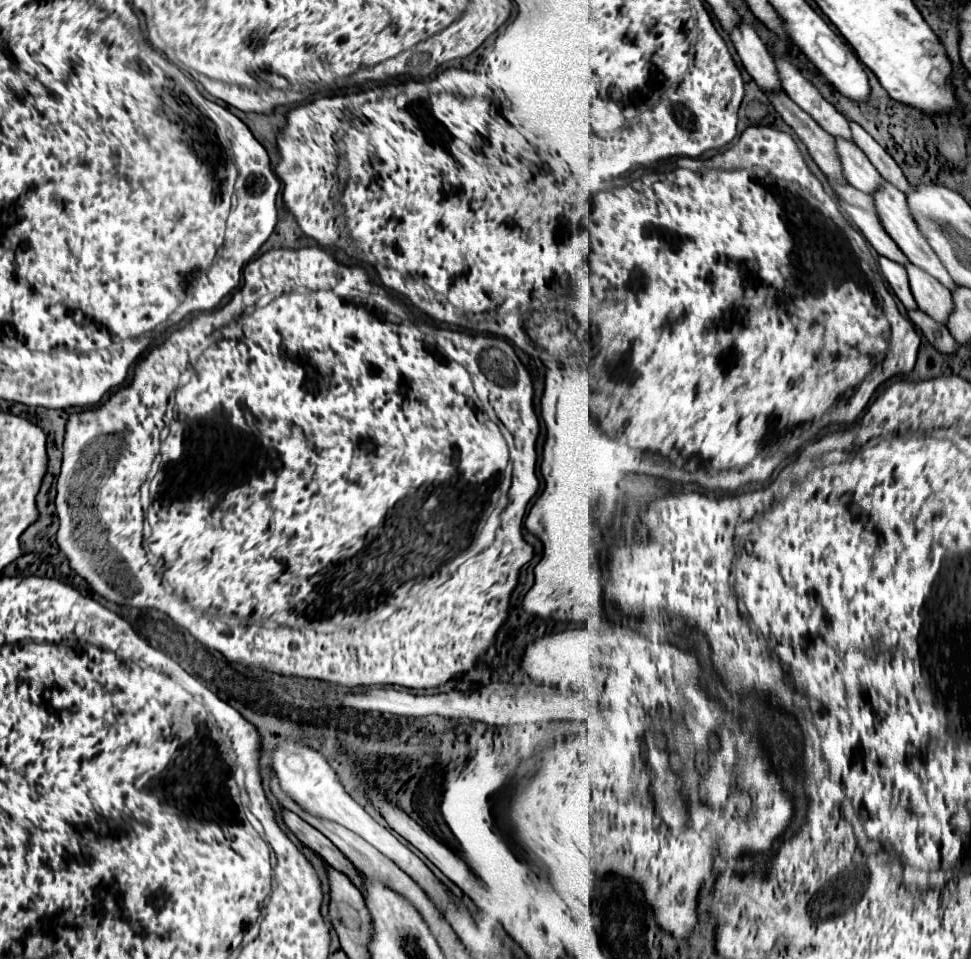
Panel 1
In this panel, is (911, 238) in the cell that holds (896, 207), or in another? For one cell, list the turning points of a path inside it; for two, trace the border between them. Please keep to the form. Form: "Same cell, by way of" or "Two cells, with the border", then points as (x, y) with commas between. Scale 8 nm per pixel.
Same cell, by way of (905, 236)

